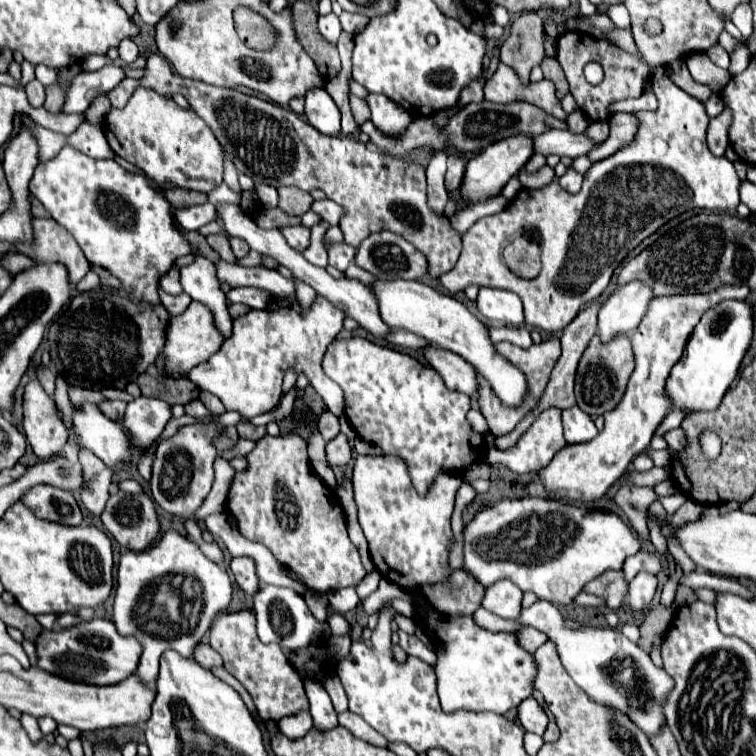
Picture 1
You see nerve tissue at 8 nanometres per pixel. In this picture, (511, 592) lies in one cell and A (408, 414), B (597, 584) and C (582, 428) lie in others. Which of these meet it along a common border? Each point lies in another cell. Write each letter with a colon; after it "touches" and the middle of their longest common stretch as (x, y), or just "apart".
A: apart
B: apart
C: apart

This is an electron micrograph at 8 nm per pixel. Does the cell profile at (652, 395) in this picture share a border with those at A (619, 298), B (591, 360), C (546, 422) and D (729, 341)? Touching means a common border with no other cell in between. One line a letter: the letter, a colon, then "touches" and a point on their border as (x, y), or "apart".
A: touches (642, 317)
B: touches (628, 379)
C: touches (551, 458)
D: touches (685, 346)

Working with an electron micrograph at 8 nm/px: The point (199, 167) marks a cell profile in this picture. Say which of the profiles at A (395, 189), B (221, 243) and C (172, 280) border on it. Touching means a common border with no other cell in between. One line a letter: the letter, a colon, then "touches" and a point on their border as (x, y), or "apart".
A: touches (210, 130)
B: apart
C: apart

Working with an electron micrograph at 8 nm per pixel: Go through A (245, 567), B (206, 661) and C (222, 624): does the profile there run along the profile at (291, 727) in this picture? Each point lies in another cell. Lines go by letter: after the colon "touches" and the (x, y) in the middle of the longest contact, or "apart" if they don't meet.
A: apart
B: apart
C: touches (293, 714)

